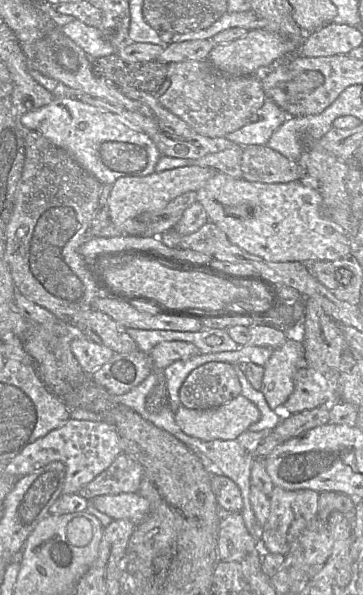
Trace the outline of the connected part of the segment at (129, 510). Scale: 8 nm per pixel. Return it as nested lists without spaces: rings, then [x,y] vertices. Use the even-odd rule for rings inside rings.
[[[138,492],[101,495],[92,500],[96,509],[113,520],[128,519],[134,525],[142,523],[150,511],[148,500]]]

